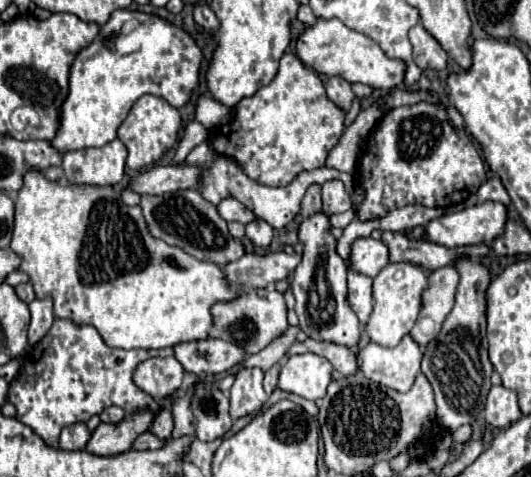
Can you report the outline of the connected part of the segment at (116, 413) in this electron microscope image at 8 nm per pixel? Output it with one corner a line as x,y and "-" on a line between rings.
107,407
107,409
103,409
103,413
99,417
101,417
101,421
117,423
117,421
121,421
125,417
125,411
121,407

